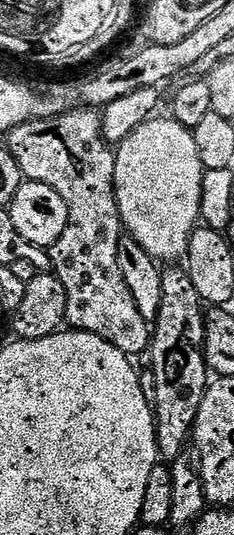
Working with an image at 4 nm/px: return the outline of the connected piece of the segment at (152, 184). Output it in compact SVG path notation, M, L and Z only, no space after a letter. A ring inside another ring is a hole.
M173 117L160 118L147 119L115 148L116 164L112 184L116 187L116 204L120 210L123 230L158 261L180 261L187 256L190 237L202 219L200 206L205 170L202 157L198 157L195 134Z

